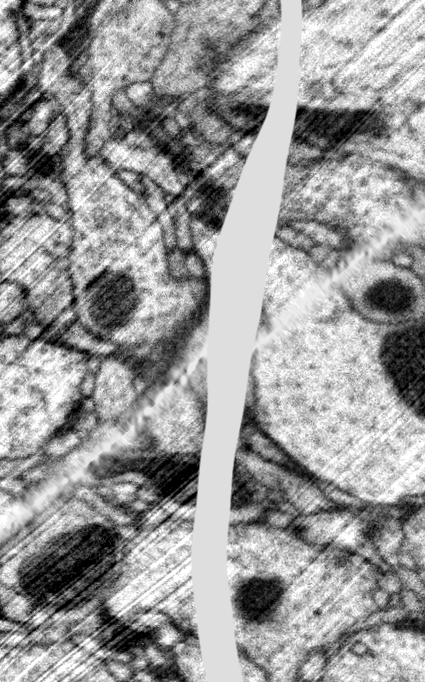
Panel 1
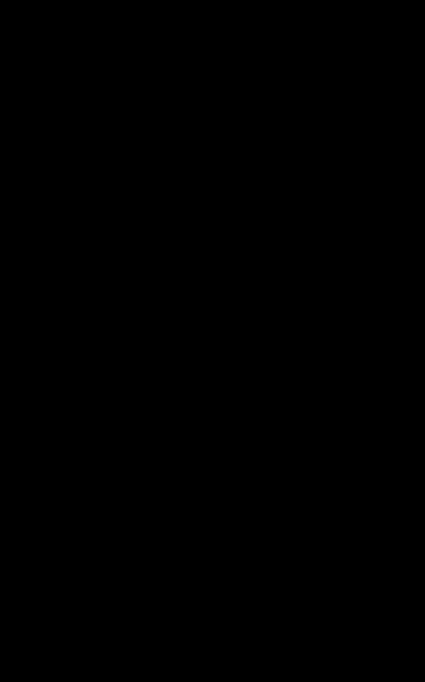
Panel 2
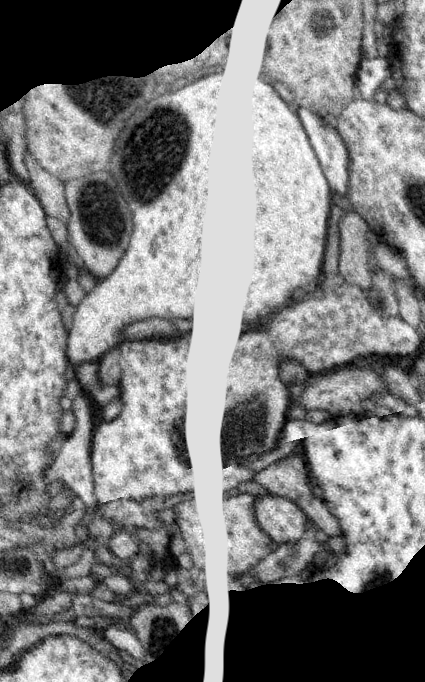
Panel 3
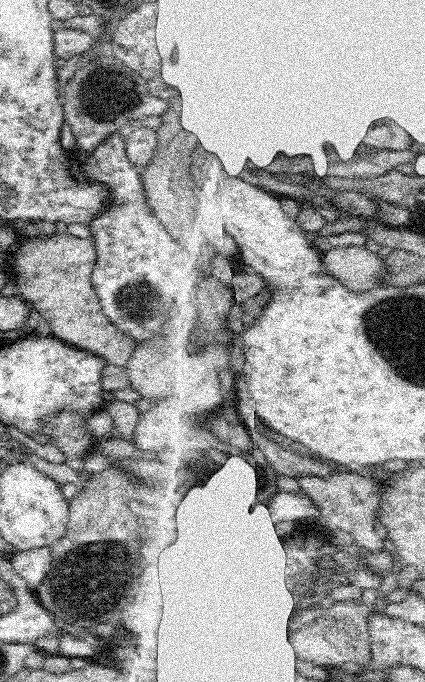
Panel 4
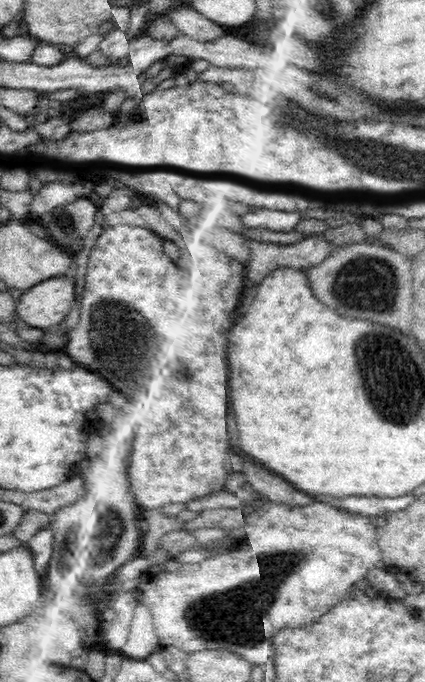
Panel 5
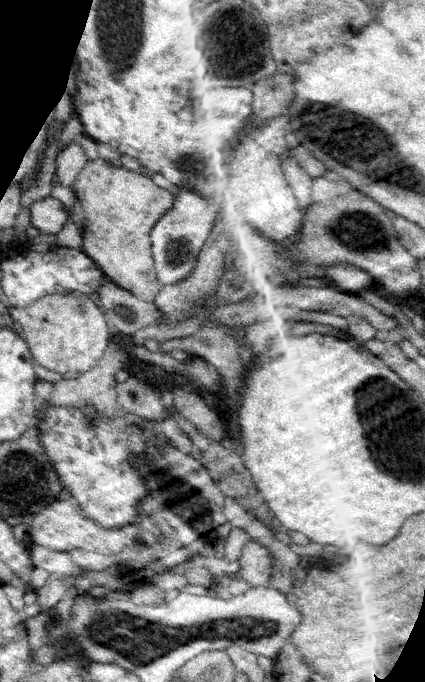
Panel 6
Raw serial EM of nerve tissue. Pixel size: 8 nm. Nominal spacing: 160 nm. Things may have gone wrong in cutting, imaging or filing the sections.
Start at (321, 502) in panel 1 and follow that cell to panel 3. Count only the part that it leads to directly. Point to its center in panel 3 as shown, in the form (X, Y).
(353, 265)

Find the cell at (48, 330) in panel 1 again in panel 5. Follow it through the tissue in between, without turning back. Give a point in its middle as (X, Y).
(18, 257)

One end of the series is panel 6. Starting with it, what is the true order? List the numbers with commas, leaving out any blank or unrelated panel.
6, 4, 1, 3, 5

